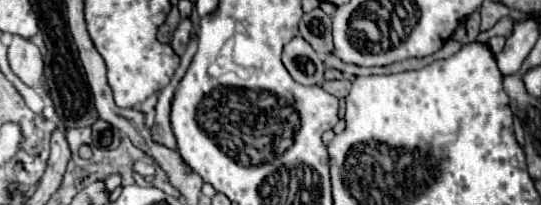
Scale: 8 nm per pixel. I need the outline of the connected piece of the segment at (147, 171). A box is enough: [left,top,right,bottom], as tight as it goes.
[133,159,155,177]

